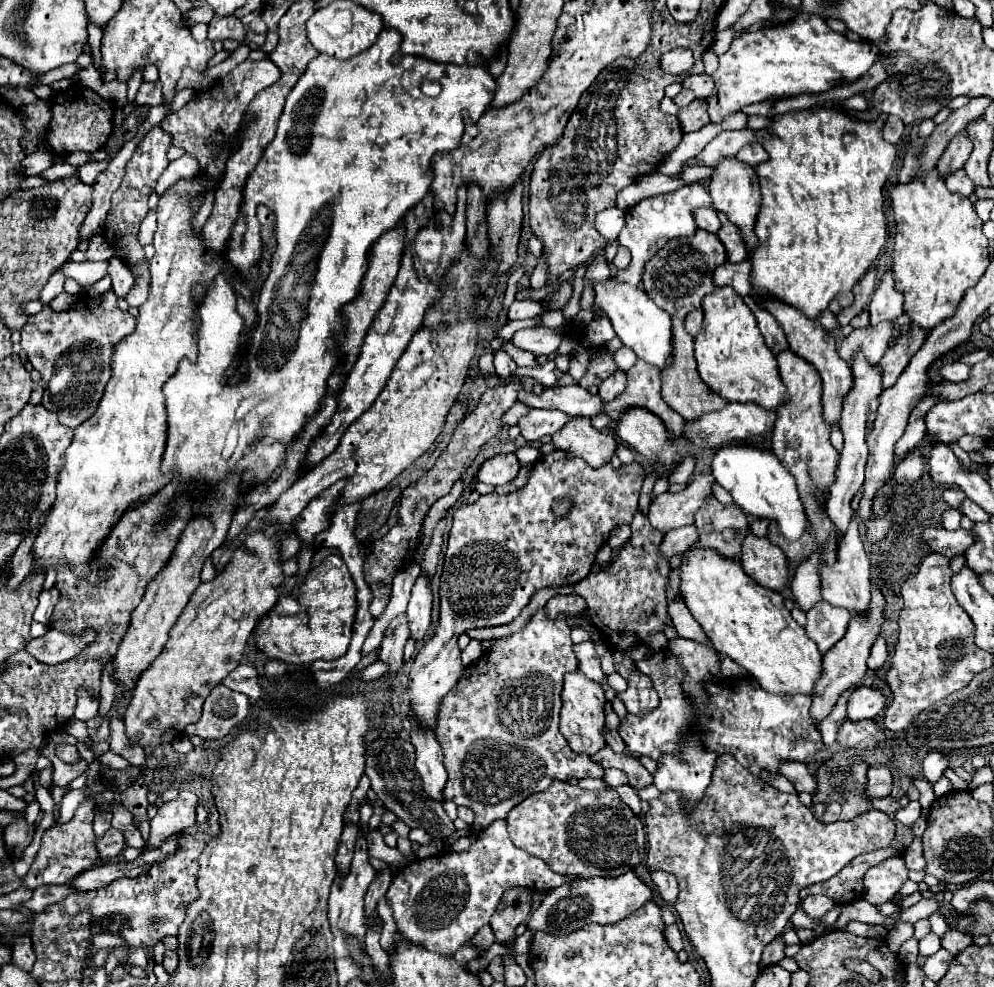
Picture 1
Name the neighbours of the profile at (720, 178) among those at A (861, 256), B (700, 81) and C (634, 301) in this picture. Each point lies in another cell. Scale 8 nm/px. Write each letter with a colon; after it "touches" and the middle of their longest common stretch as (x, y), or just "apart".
A: touches (758, 208)
B: apart
C: apart

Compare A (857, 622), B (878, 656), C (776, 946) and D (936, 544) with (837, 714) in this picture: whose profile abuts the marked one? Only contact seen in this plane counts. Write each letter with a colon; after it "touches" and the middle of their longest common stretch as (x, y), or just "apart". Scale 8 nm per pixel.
A: touches (836, 702)
B: apart
C: apart
D: apart

